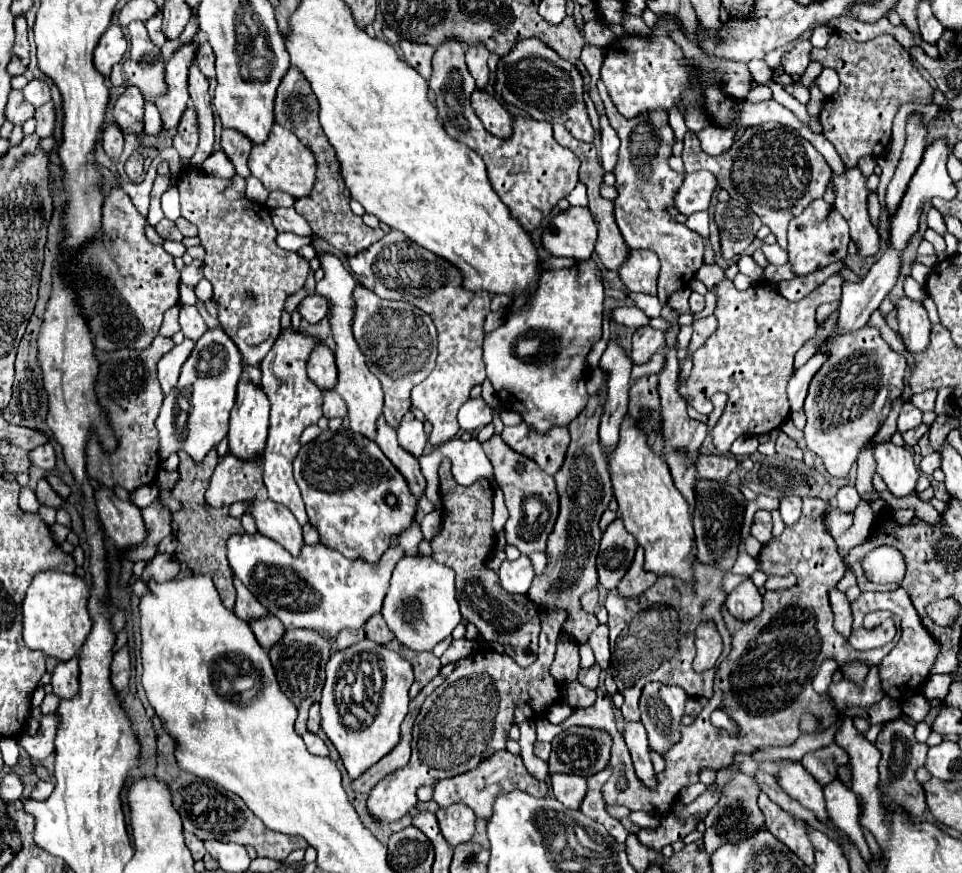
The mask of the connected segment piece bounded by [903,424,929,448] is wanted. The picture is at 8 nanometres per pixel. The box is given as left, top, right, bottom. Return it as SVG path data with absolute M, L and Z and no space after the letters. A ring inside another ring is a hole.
M919 424L917 428L913 428L913 430L909 430L909 432L903 432L903 440L905 440L905 444L909 446L909 448L913 448L917 442L919 442L919 438L923 436L923 434L927 434L929 432L929 426L927 424Z

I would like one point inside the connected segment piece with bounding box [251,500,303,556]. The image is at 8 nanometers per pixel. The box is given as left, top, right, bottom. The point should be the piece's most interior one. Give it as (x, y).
(275, 521)

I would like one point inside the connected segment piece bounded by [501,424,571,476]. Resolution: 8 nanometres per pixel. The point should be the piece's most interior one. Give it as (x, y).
(548, 449)

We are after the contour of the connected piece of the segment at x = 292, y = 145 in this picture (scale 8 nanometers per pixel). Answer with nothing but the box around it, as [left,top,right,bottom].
[249,122,317,198]

